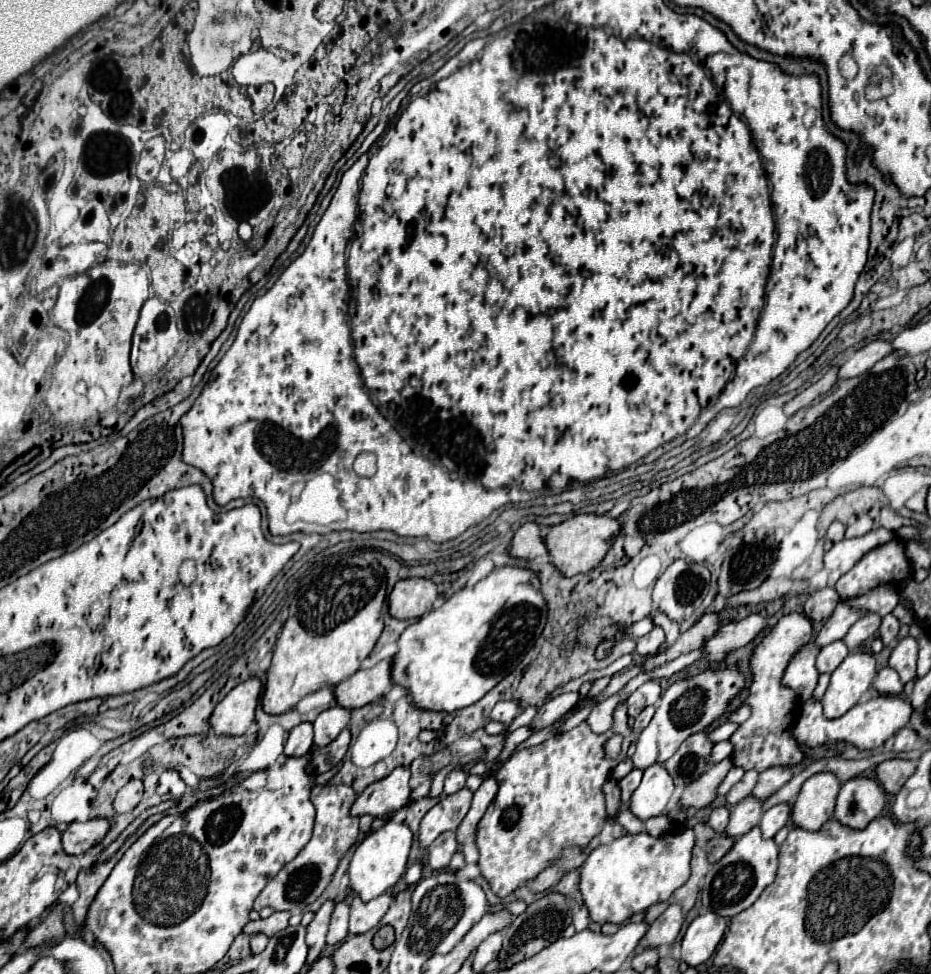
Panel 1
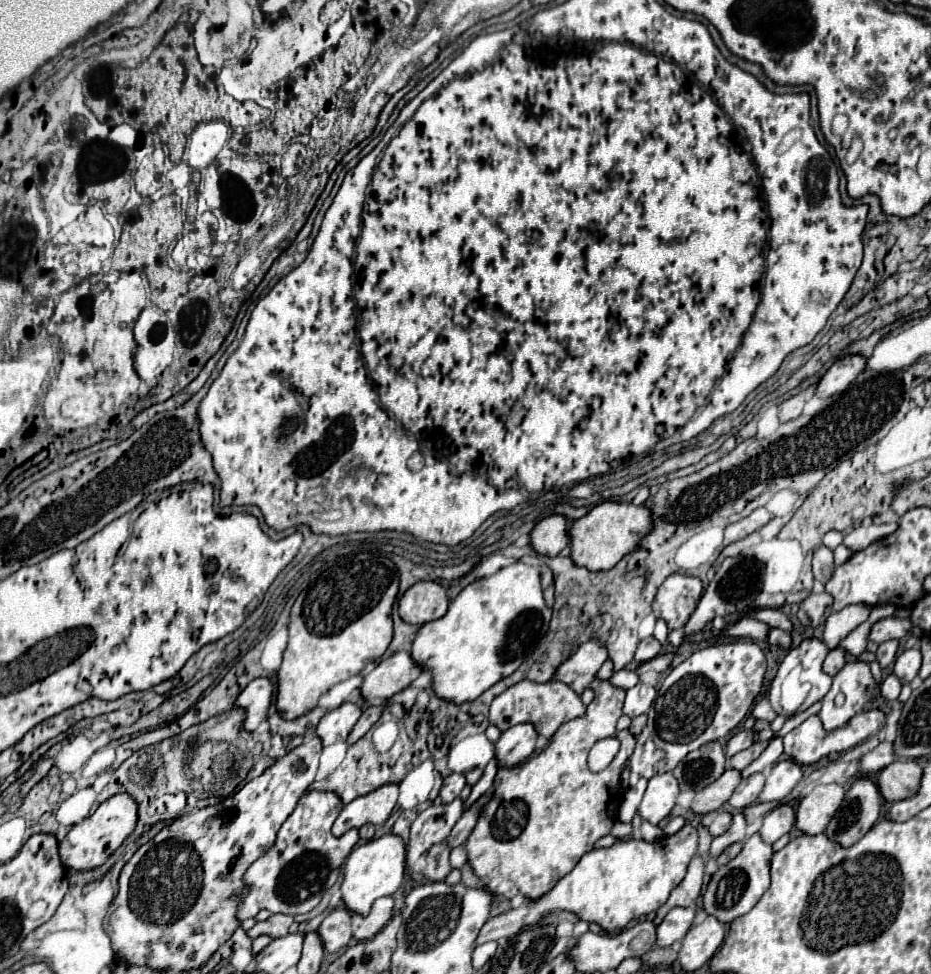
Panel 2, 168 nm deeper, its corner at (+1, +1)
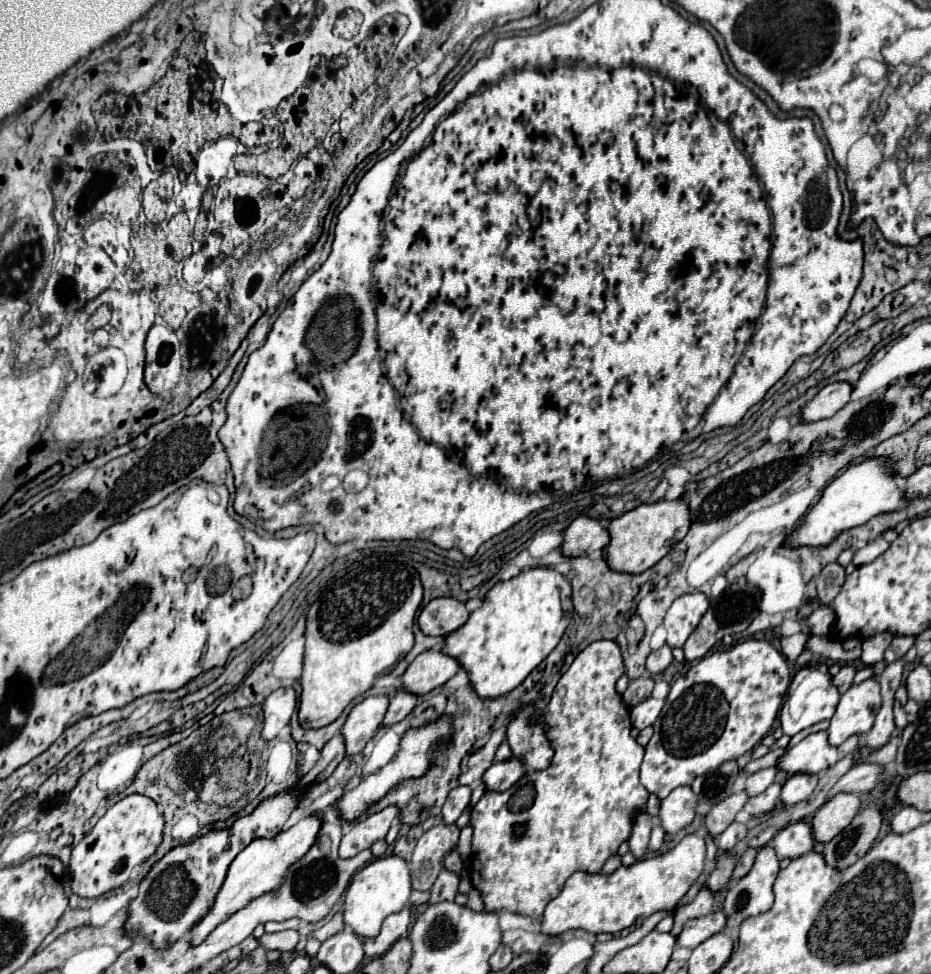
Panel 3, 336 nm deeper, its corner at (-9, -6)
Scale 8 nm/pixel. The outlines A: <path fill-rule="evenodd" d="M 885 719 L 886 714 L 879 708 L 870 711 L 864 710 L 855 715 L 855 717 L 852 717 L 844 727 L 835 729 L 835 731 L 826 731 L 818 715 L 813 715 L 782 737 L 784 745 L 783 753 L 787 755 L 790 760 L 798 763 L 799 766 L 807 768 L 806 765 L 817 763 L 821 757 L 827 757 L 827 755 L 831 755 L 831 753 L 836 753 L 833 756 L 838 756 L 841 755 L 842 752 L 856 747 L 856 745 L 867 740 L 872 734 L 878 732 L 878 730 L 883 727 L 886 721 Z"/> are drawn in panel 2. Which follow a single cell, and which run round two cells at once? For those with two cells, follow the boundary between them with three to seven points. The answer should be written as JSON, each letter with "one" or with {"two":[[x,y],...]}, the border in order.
{"A":"one"}

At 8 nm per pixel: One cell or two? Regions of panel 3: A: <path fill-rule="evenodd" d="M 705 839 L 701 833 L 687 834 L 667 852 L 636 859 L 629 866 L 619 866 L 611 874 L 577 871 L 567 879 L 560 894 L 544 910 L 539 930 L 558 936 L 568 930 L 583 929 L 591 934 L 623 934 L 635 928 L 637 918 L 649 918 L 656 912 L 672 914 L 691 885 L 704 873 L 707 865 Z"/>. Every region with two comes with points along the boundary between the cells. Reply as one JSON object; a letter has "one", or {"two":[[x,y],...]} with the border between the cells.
{"A":"one"}

